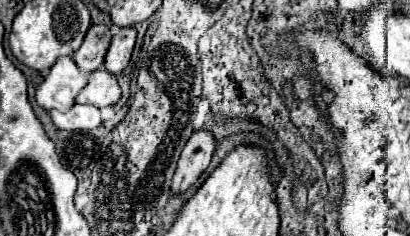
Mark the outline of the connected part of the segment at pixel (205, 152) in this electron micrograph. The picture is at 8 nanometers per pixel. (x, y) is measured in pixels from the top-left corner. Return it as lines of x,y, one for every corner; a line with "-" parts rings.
194,132
190,140
186,142
174,178
172,178
172,194
182,194
186,192
198,178
200,174
208,168
212,152
216,148
216,142
210,132

